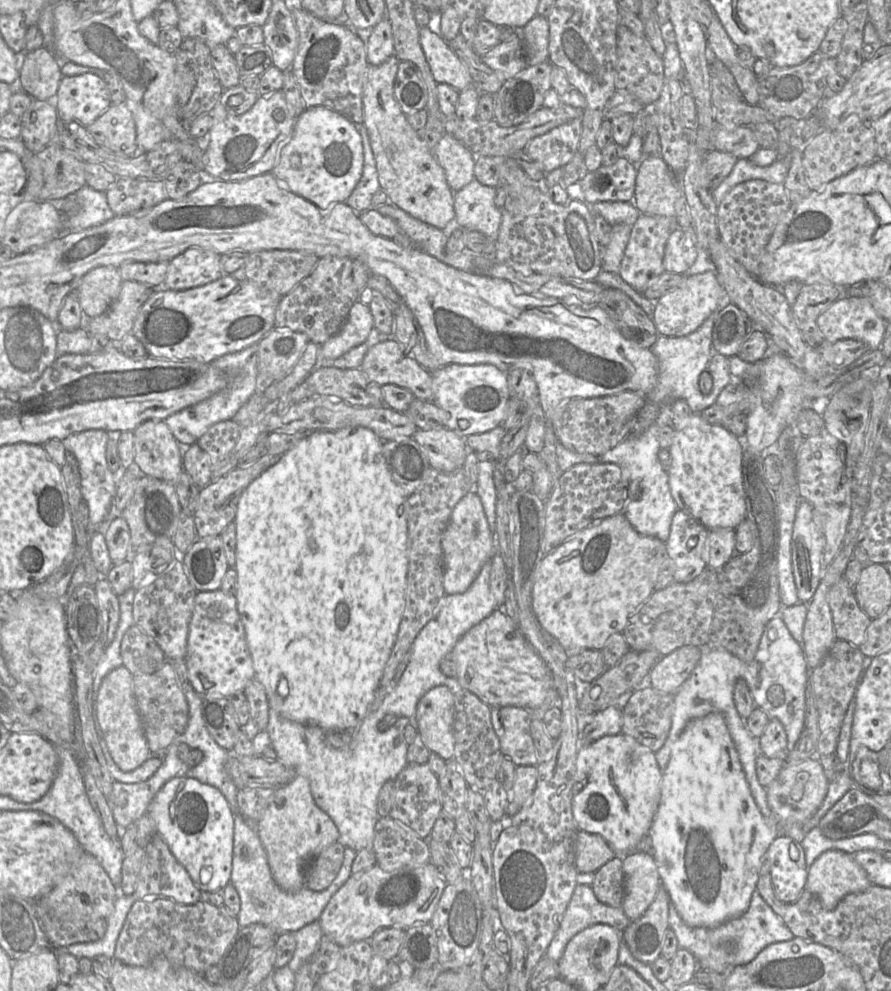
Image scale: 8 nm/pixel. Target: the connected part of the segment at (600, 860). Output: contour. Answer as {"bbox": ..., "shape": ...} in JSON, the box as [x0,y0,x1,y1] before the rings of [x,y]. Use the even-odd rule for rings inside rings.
{"bbox":[575,830,616,872],"shape":[[[579,830],[575,844],[578,872],[595,872],[615,856],[616,853],[601,835]]]}

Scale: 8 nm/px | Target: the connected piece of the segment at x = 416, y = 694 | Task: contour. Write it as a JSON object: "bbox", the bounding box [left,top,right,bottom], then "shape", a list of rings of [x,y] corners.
{"bbox":[265,560,497,852],"shape":[[[491,560],[483,565],[464,593],[445,595],[439,601],[432,618],[412,642],[409,661],[398,684],[375,711],[368,712],[347,749],[338,750],[328,745],[326,729],[320,726],[293,722],[282,718],[274,710],[269,711],[265,731],[269,734],[276,759],[309,781],[316,805],[332,819],[339,831],[338,841],[345,848],[356,852],[372,849],[374,827],[380,817],[379,793],[387,781],[394,779],[408,765],[408,744],[403,732],[410,722],[415,722],[421,697],[436,686],[446,686],[454,695],[462,689],[456,678],[441,673],[439,664],[467,631],[497,609],[490,590],[490,571]]]}

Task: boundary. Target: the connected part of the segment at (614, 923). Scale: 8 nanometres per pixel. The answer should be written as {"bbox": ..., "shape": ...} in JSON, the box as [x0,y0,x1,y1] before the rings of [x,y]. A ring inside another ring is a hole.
{"bbox":[544,884,630,961],"shape":[[[577,884],[568,906],[544,956],[558,961],[569,940],[581,930],[595,923],[604,923],[623,931],[630,920],[621,906],[600,902],[590,885]]]}

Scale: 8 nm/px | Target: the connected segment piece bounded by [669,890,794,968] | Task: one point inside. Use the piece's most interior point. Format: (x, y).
(759, 926)

